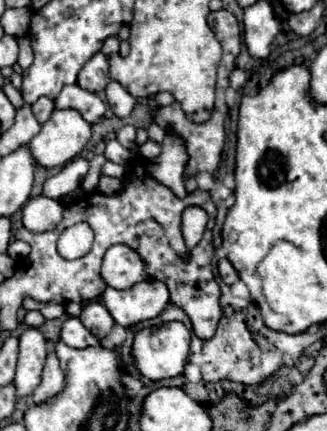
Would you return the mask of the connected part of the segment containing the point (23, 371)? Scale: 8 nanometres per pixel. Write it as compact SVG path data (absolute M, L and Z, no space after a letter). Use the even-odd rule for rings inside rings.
M26 329L20 335L20 351L18 351L18 365L16 365L16 397L30 395L36 385L40 383L40 373L44 367L46 353L50 343L38 329Z

